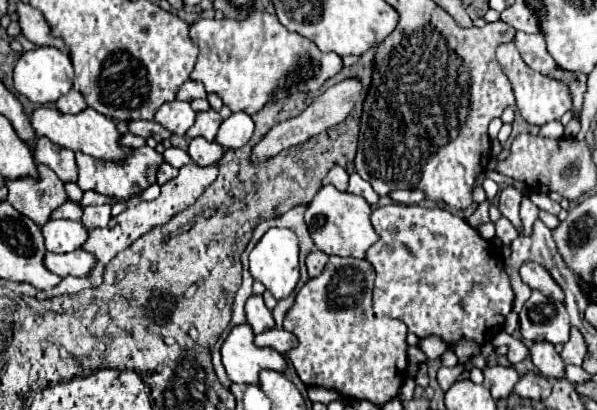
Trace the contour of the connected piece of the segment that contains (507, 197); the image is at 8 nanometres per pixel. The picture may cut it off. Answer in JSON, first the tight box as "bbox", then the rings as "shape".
{"bbox":[498,184,522,232],"shape":[[[510,184],[504,190],[500,190],[500,194],[498,194],[498,210],[502,212],[504,218],[508,218],[514,224],[514,228],[518,232],[522,232],[522,222],[518,216],[520,200],[522,200],[522,192]]]}

